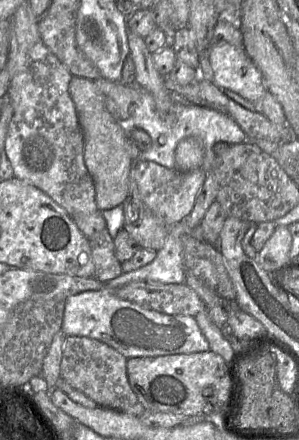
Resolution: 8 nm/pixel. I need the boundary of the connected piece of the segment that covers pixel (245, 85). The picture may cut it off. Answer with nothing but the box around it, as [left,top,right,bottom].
[208,42,266,111]

